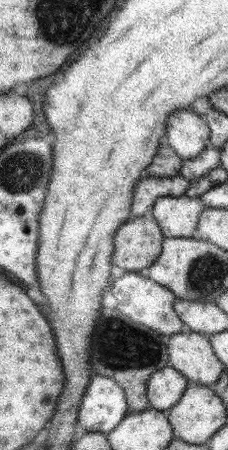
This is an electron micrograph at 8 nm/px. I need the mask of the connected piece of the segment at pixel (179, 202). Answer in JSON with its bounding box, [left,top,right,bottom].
[148,197,204,238]

